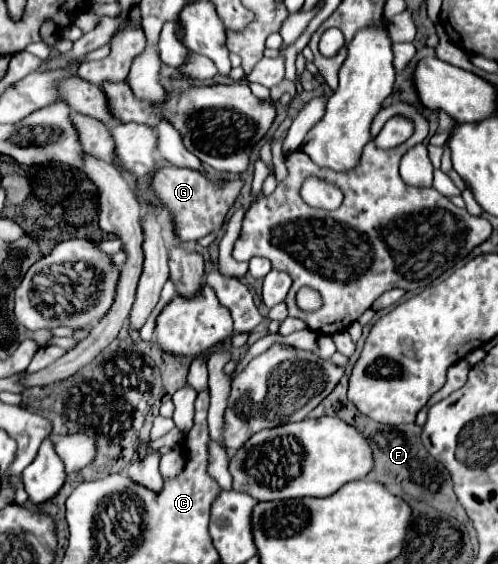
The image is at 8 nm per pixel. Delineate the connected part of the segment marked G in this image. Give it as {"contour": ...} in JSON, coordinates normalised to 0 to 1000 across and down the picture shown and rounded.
{"contour":[[[319,296],[303,310],[303,335],[319,356],[323,367],[339,371],[343,392],[347,392],[347,413],[359,427],[396,427],[412,420],[424,410],[436,410],[448,399],[448,385],[456,381],[460,367],[468,363],[472,349],[480,346],[488,332],[488,321],[468,317],[452,321],[448,332],[436,332],[428,321],[408,314],[404,307],[392,307],[384,300],[359,300],[359,296]]]}

